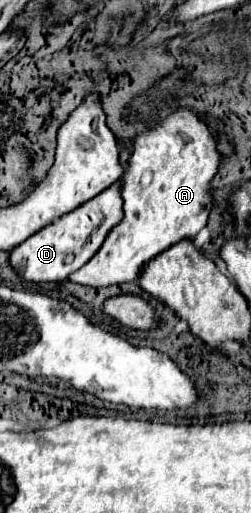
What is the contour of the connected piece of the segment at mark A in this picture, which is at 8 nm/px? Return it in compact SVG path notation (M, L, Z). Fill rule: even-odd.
M171 111L167 119L161 119L151 131L141 131L133 139L133 155L129 159L129 167L123 175L123 221L111 229L103 247L91 257L87 265L69 275L69 281L91 285L91 287L107 287L119 285L127 281L137 281L143 265L153 259L157 253L175 245L181 239L193 239L201 227L207 225L207 219L213 211L213 187L211 181L217 175L219 153L215 151L215 143L207 127L197 119L195 111Z

